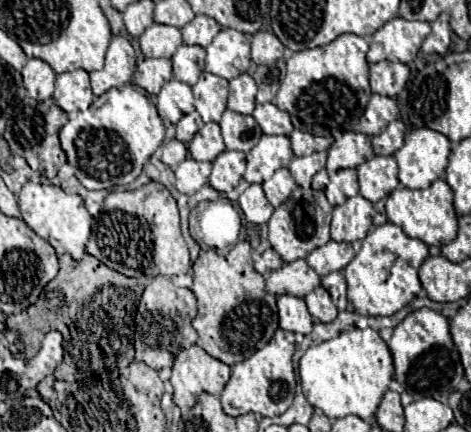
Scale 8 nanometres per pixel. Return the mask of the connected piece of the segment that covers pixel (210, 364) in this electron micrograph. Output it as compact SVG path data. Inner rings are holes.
M192 345L176 355L170 383L174 387L174 403L178 407L192 407L200 393L220 395L230 379L230 367L210 357L202 347Z

